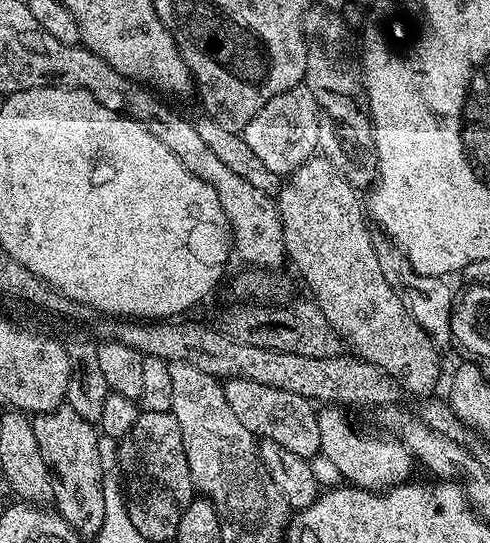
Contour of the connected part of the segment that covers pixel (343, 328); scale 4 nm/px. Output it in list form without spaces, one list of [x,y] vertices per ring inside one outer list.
[[[323,156],[308,158],[299,168],[295,168],[295,172],[282,181],[281,191],[275,195],[277,211],[283,220],[283,238],[286,242],[288,261],[290,263],[293,261],[297,265],[298,272],[305,277],[305,282],[309,285],[310,292],[313,293],[310,294],[312,301],[317,303],[318,308],[323,312],[323,316],[327,316],[327,324],[331,324],[331,328],[335,328],[335,332],[341,337],[342,343],[356,357],[360,358],[362,362],[370,362],[386,370],[397,381],[397,385],[402,391],[410,390],[413,394],[421,394],[420,396],[432,395],[436,391],[433,389],[436,388],[437,381],[441,378],[441,358],[437,355],[439,353],[438,347],[433,339],[429,337],[428,332],[407,312],[407,308],[401,302],[400,294],[391,288],[391,284],[387,284],[387,280],[383,280],[383,272],[379,272],[379,260],[377,259],[377,248],[374,239],[369,239],[369,234],[365,231],[367,214],[363,209],[363,202],[357,199],[357,194],[359,194],[358,187],[350,184]]]

